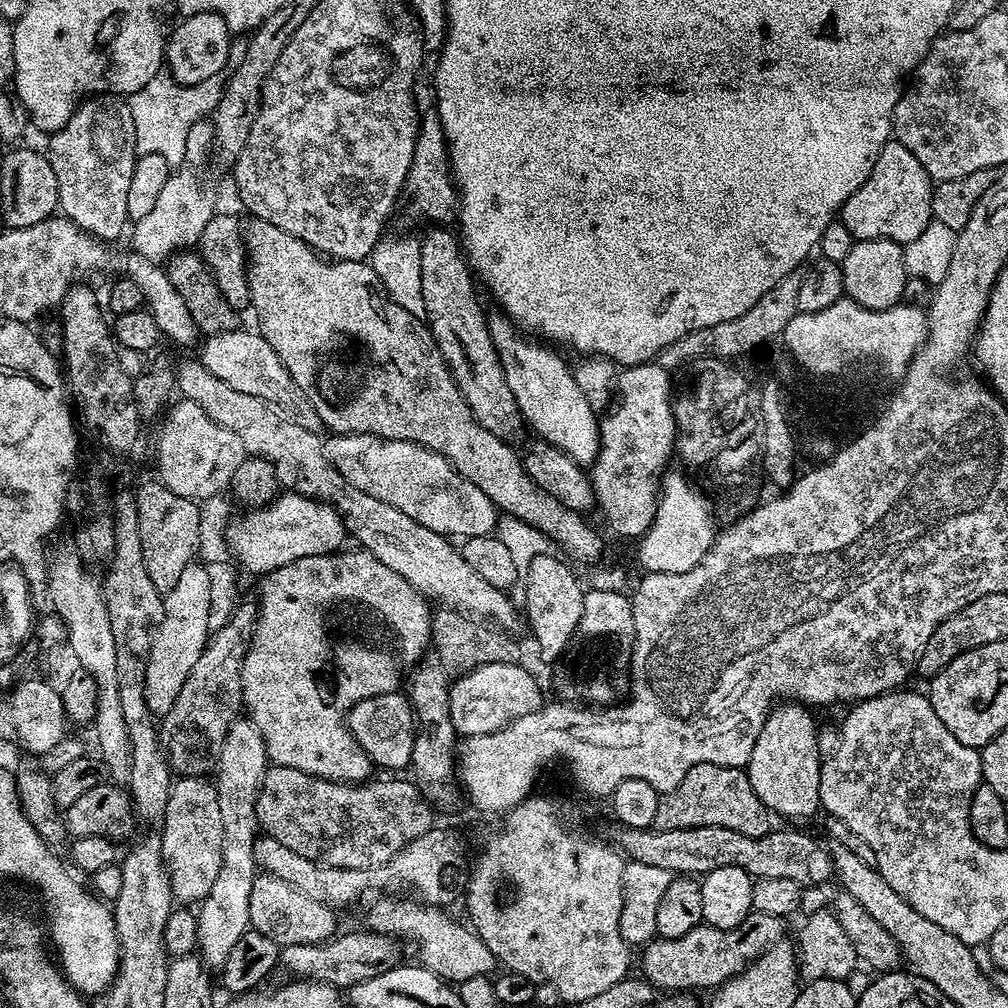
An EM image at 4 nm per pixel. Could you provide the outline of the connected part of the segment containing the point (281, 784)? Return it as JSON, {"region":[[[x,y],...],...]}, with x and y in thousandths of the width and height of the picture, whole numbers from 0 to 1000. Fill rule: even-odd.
{"region":[[[267,761],[254,790],[254,808],[257,820],[265,828],[276,831],[280,839],[288,839],[292,847],[320,855],[331,861],[367,861],[382,857],[395,843],[402,841],[411,831],[423,827],[430,820],[430,799],[408,773],[373,774],[347,778],[320,774],[291,762]]]}

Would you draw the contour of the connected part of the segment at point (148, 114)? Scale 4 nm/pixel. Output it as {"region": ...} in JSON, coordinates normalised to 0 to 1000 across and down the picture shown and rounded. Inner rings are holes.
{"region":[[[161,69],[141,85],[131,95],[126,96],[125,110],[133,121],[133,137],[136,152],[159,153],[170,166],[177,166],[184,161],[185,137],[188,129],[209,116],[220,97],[223,85],[221,74],[204,77],[204,81],[195,83],[177,83],[170,71]]]}

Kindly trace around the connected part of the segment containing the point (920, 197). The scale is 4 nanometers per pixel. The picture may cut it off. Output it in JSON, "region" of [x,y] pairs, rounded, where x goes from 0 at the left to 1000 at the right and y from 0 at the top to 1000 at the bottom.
{"region":[[[887,137],[875,145],[863,177],[843,192],[843,196],[833,207],[831,216],[843,228],[846,239],[886,238],[894,244],[907,240],[915,228],[925,219],[925,188],[927,180],[919,173],[915,161],[899,149]]]}

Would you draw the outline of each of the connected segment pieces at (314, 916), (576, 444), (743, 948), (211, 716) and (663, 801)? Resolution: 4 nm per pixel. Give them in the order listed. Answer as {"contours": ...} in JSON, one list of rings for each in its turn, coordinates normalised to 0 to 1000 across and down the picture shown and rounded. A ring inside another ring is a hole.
{"contours":[[[[265,867],[255,868],[251,875],[251,883],[247,887],[247,915],[249,924],[256,927],[264,927],[268,935],[281,939],[296,938],[302,937],[323,936],[334,928],[334,906],[324,901],[319,895],[307,891],[300,887],[300,883],[292,883],[280,875],[278,871],[272,871]]],[[[492,308],[483,316],[490,347],[494,347],[496,352],[496,362],[502,371],[506,389],[510,391],[510,399],[514,399],[516,404],[519,420],[523,424],[525,421],[539,439],[549,440],[573,461],[585,462],[595,446],[595,417],[567,373],[564,359],[563,361],[554,350],[547,349],[552,347],[543,340],[522,335],[499,309]]],[[[749,903],[724,923],[714,923],[695,915],[688,923],[685,923],[685,927],[677,927],[677,931],[648,932],[636,943],[640,944],[635,948],[634,963],[648,980],[663,980],[659,982],[667,986],[676,982],[690,982],[687,980],[709,982],[726,968],[738,963],[743,956],[747,956],[764,938],[779,932],[778,916],[780,913],[777,909]]],[[[235,602],[226,618],[212,627],[200,645],[196,657],[192,657],[181,686],[173,692],[169,708],[161,711],[157,718],[159,741],[168,763],[176,771],[205,771],[215,760],[221,734],[229,718],[236,713],[240,695],[238,692],[238,666],[246,644],[248,607]]],[[[693,758],[688,760],[669,780],[669,784],[658,787],[653,796],[653,808],[650,820],[657,823],[673,823],[688,819],[720,819],[720,823],[732,823],[744,831],[756,831],[767,824],[767,807],[748,788],[744,772],[738,762],[725,762],[711,758]]]]}

